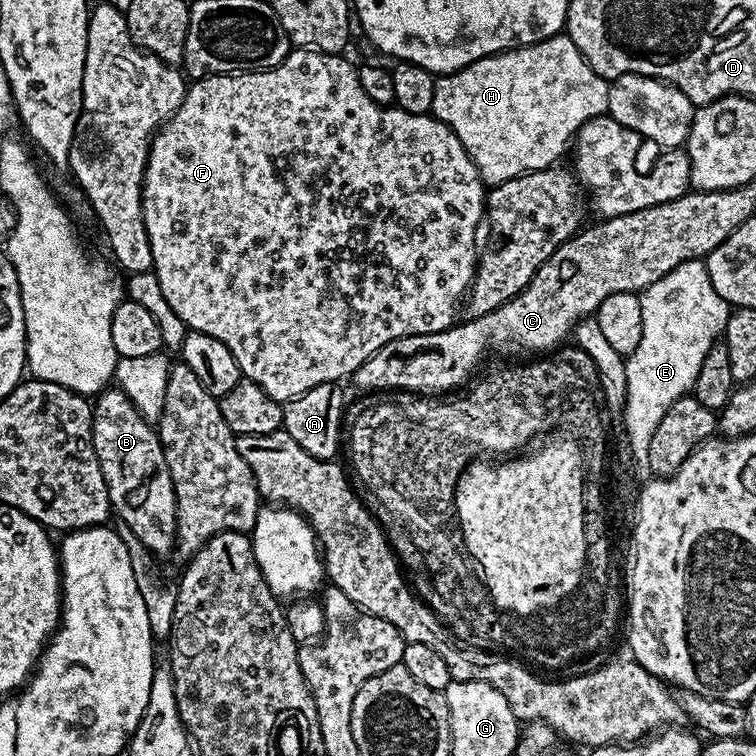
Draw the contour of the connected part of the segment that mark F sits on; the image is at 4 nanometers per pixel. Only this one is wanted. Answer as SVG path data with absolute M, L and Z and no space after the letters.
M305 48L289 51L276 68L261 70L259 72L237 72L235 74L221 74L218 76L205 76L187 85L182 102L173 116L168 117L156 135L152 138L152 145L148 151L148 161L144 171L144 225L146 234L150 238L150 254L152 255L152 272L156 276L156 284L160 287L160 296L168 303L168 308L185 324L185 329L210 334L210 338L218 338L234 354L238 362L243 379L253 380L270 398L281 402L295 400L296 397L306 394L314 386L323 384L336 384L340 379L351 377L353 372L370 358L370 354L377 352L382 346L386 346L391 340L397 340L403 336L417 336L427 332L441 332L452 327L456 316L456 303L469 291L472 278L476 274L476 262L478 259L478 243L476 244L476 227L481 227L486 216L486 185L484 179L478 174L478 165L472 161L470 154L458 142L458 134L450 130L442 121L429 114L410 114L406 110L395 106L385 106L366 98L366 90L362 90L362 82L358 82L356 73L357 65L344 60L343 55L331 56L325 52L311 52Z

